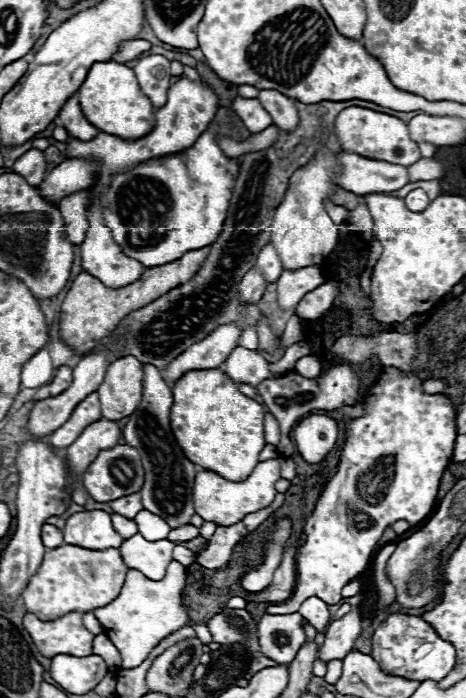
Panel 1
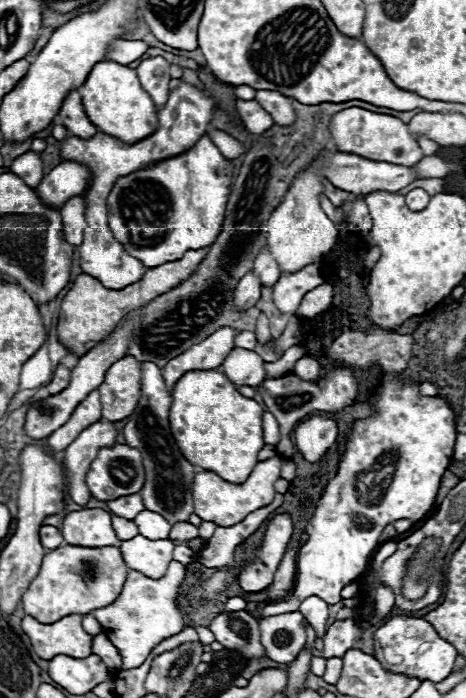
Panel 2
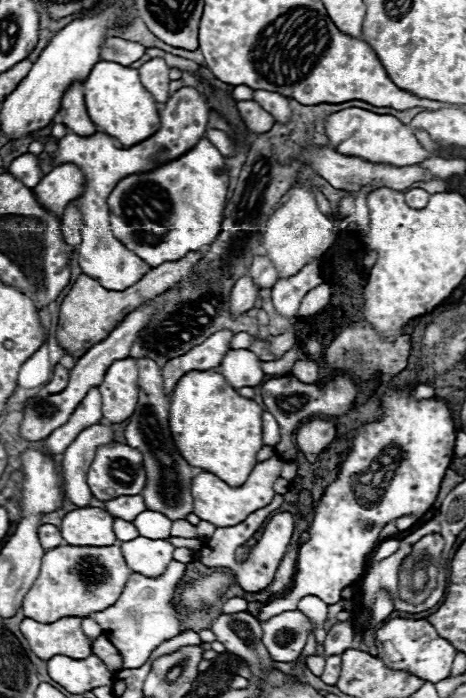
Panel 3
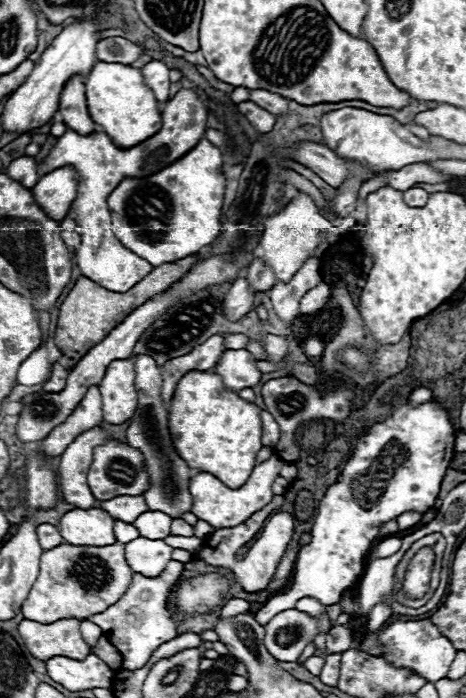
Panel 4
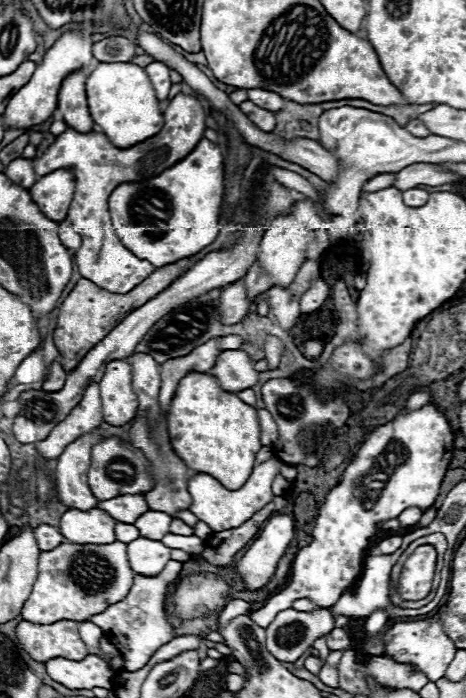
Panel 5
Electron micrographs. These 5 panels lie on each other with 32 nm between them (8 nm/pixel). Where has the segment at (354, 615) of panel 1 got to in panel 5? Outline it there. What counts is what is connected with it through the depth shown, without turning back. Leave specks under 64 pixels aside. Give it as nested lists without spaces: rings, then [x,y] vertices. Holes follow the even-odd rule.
[[[334,628],[326,636],[326,642],[328,642],[330,650],[348,650],[350,648],[350,636],[348,636],[346,628]]]

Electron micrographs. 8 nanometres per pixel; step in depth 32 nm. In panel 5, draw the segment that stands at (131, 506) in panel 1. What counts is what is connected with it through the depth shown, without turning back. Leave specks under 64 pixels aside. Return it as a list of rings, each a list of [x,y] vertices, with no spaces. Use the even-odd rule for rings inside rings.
[[[124,494],[110,500],[102,500],[98,502],[98,508],[108,512],[114,520],[126,522],[126,524],[134,524],[134,520],[148,510],[142,494]]]

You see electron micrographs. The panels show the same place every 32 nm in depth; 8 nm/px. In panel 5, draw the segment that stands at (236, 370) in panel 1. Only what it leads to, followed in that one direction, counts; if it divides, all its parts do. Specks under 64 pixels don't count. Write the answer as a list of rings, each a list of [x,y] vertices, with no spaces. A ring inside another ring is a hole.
[[[224,350],[210,374],[220,380],[224,390],[240,392],[244,388],[252,388],[258,382],[260,372],[254,370],[254,362],[244,350]]]

